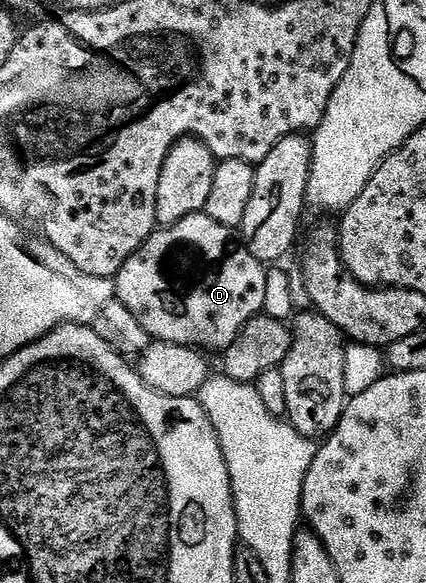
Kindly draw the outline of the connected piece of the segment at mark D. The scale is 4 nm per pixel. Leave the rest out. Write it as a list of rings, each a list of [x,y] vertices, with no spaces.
[[[202,211],[195,215],[187,215],[187,219],[179,219],[179,223],[174,225],[154,229],[143,243],[143,247],[139,247],[139,251],[135,251],[135,255],[131,255],[131,259],[127,259],[127,263],[123,263],[123,267],[118,271],[115,278],[115,297],[127,307],[127,311],[131,311],[131,315],[135,315],[135,319],[139,319],[139,323],[148,331],[153,341],[189,345],[202,351],[210,351],[209,349],[224,351],[231,347],[231,343],[235,343],[235,335],[239,335],[242,327],[264,310],[263,299],[267,296],[268,278],[266,262],[255,259],[255,255],[251,255],[251,251],[247,251],[244,244],[235,236],[234,230],[223,227],[223,223],[215,223],[215,219],[211,219]]]

